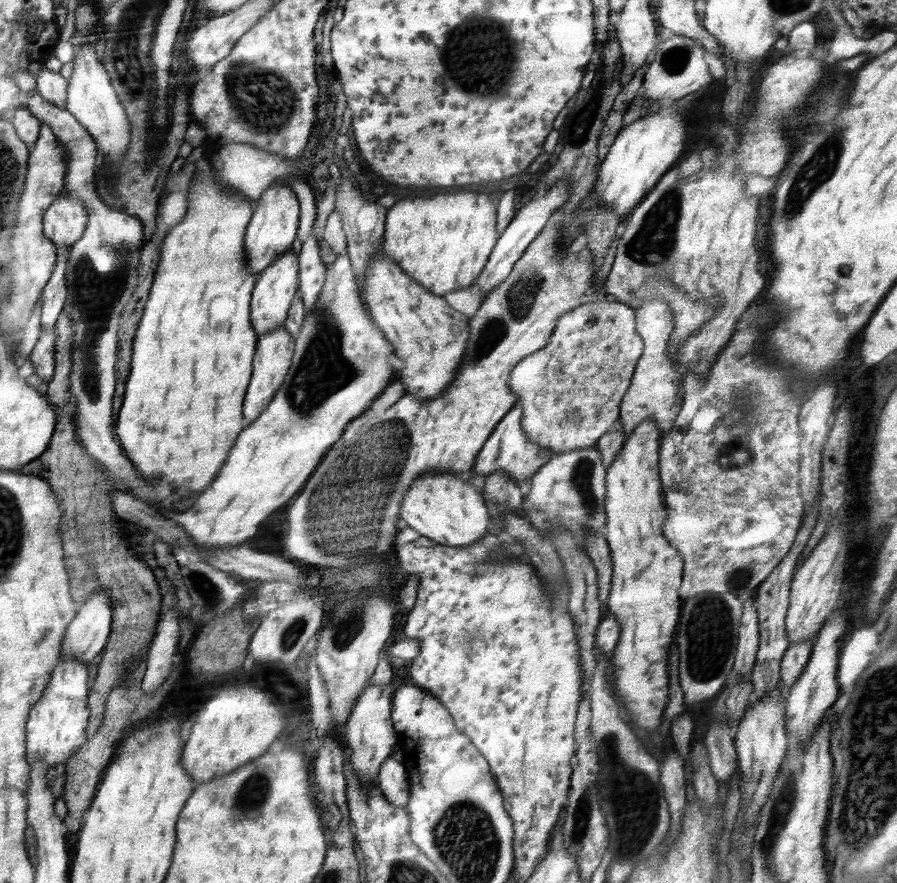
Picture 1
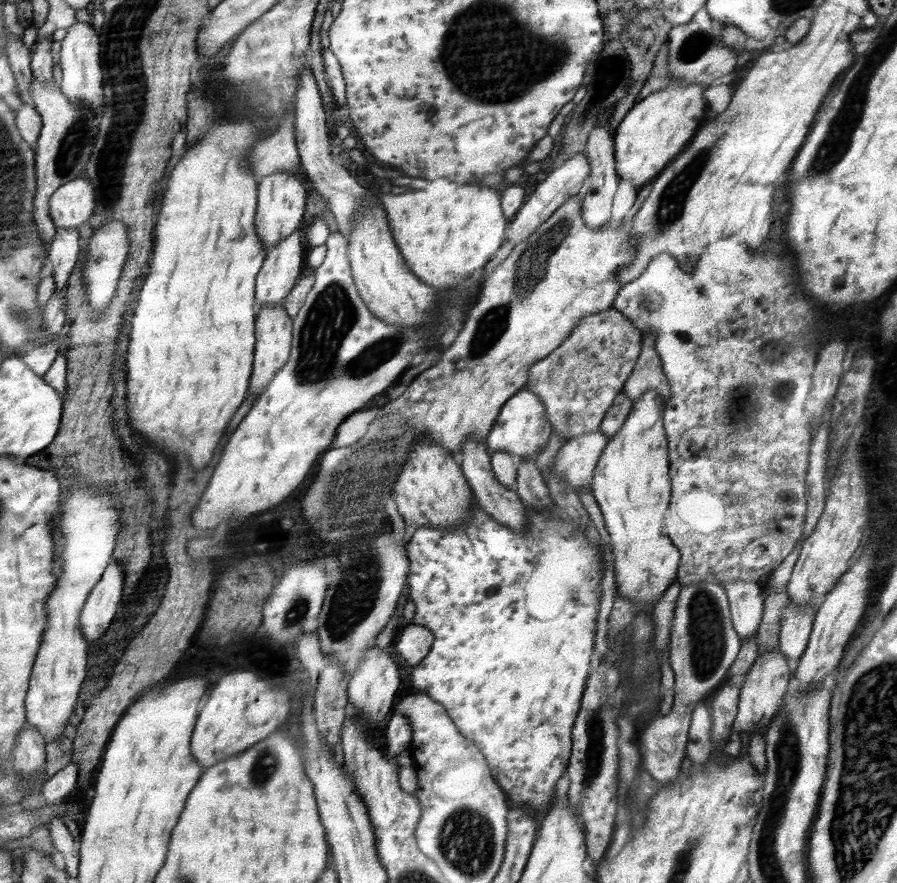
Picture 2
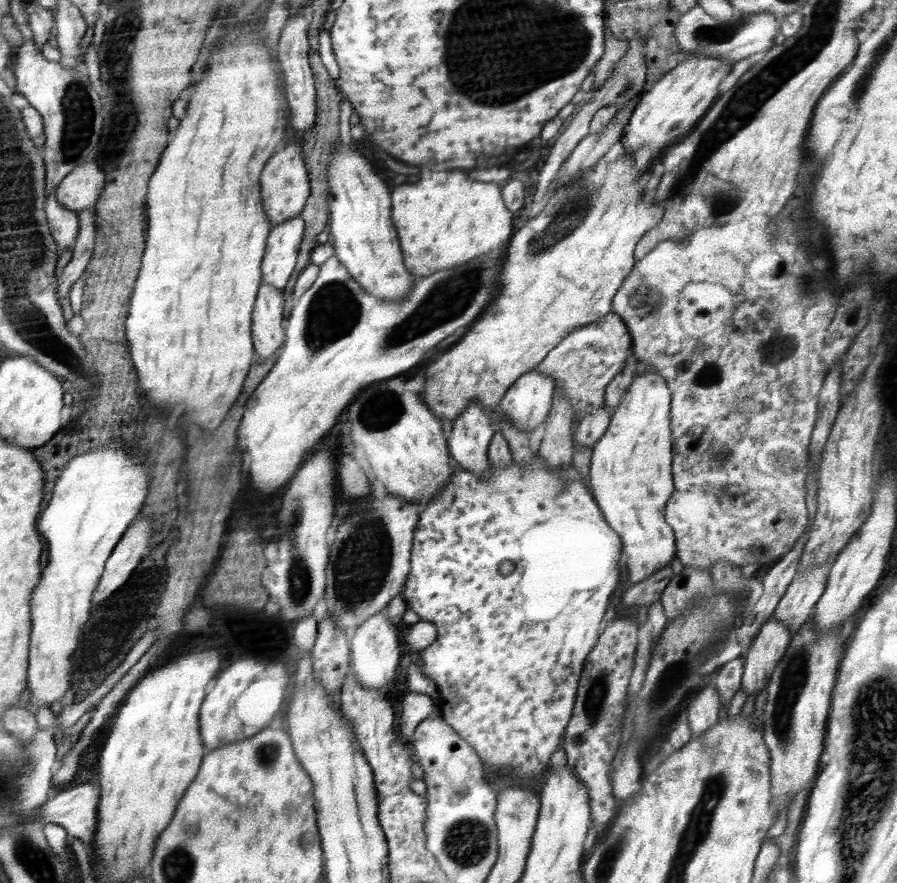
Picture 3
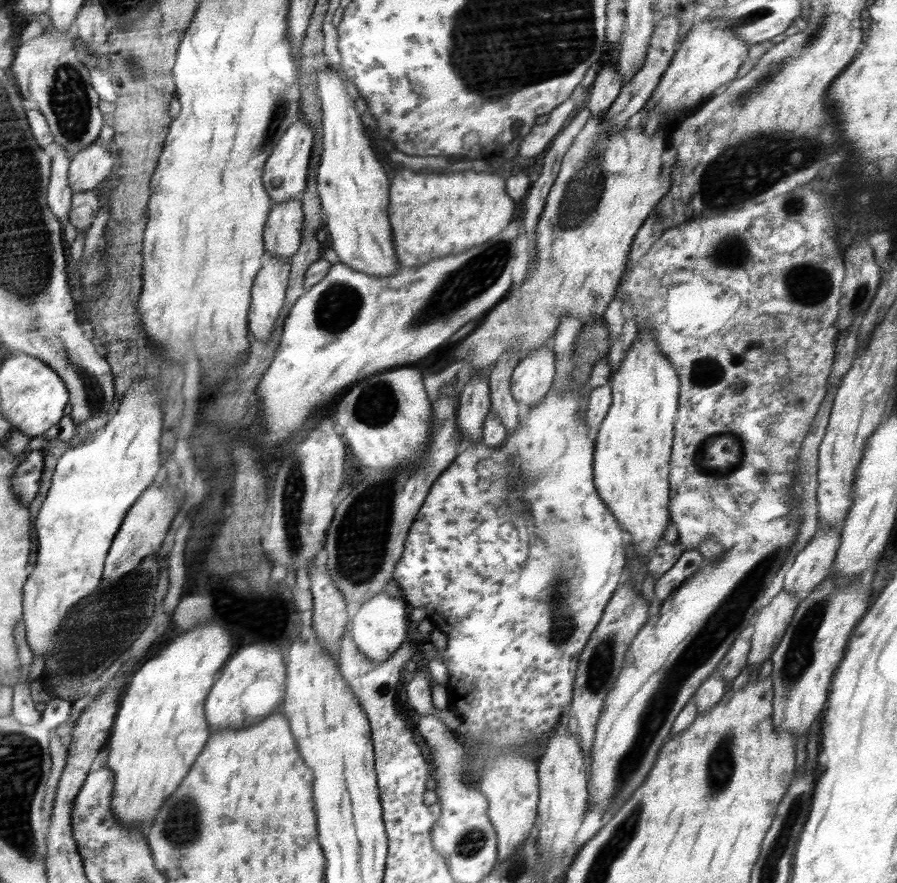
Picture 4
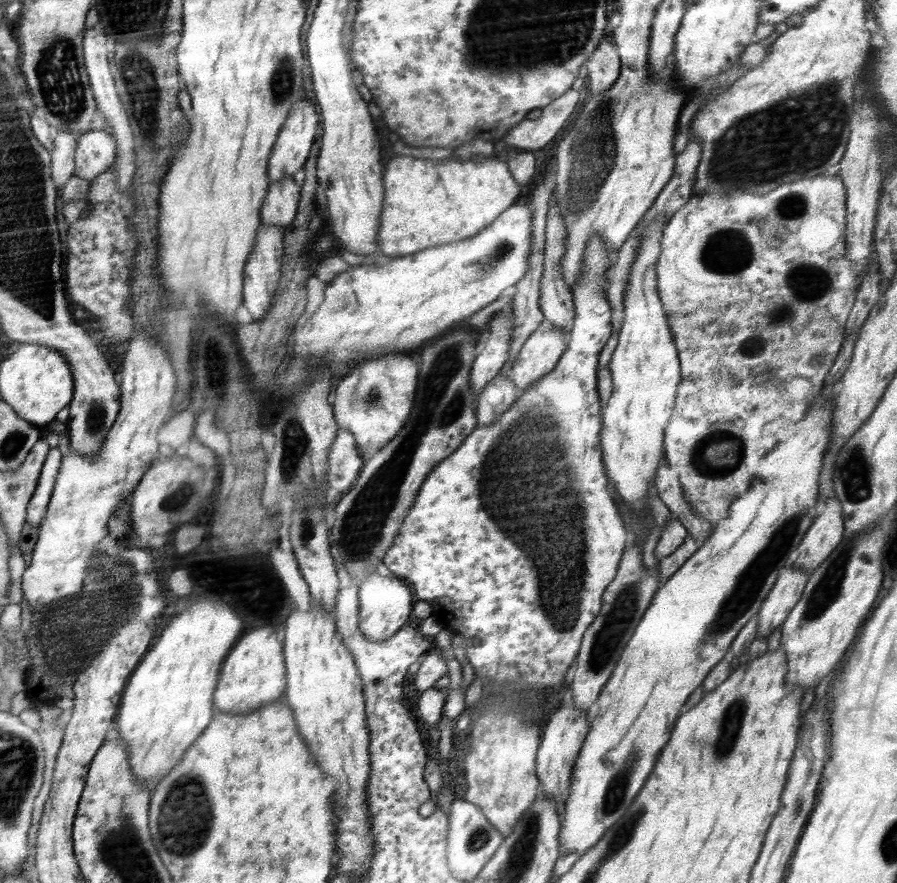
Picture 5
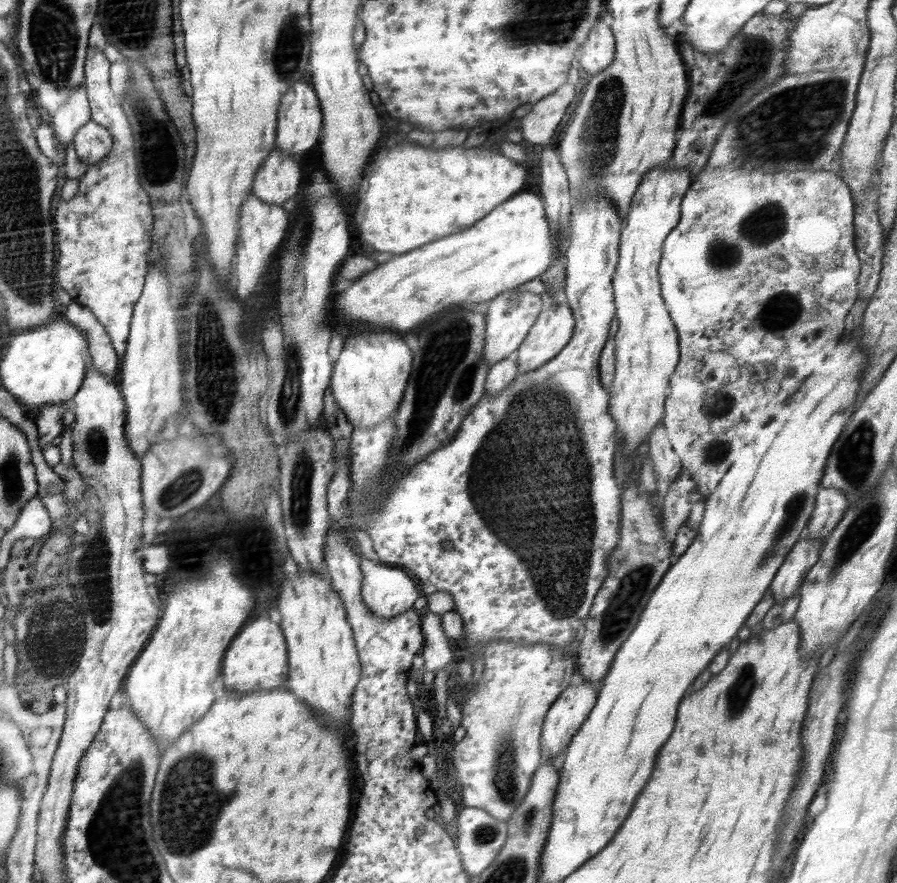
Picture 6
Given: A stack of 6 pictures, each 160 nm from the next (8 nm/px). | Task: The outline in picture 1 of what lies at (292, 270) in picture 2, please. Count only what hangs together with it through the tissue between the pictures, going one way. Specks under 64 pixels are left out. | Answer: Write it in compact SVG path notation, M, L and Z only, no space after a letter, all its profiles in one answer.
M289 249L282 257L277 258L267 269L258 275L258 284L251 297L251 318L254 329L262 336L280 326L286 325L290 316L292 301L298 296L298 259L296 252Z

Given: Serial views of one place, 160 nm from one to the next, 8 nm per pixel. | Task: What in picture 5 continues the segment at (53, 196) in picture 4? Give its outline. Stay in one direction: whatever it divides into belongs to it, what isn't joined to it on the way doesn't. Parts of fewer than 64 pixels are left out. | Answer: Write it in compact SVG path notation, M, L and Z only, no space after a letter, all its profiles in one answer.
M56 129L56 132L51 150L51 170L55 186L63 191L75 169L74 155L78 136L67 130Z

